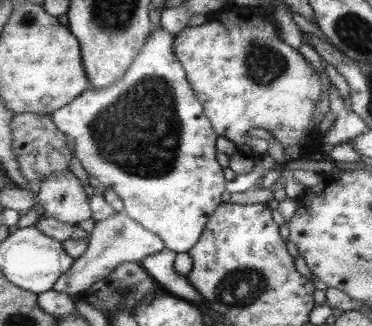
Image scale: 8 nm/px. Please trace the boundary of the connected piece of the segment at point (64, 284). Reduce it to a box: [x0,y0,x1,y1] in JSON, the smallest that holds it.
[51,212,164,297]

